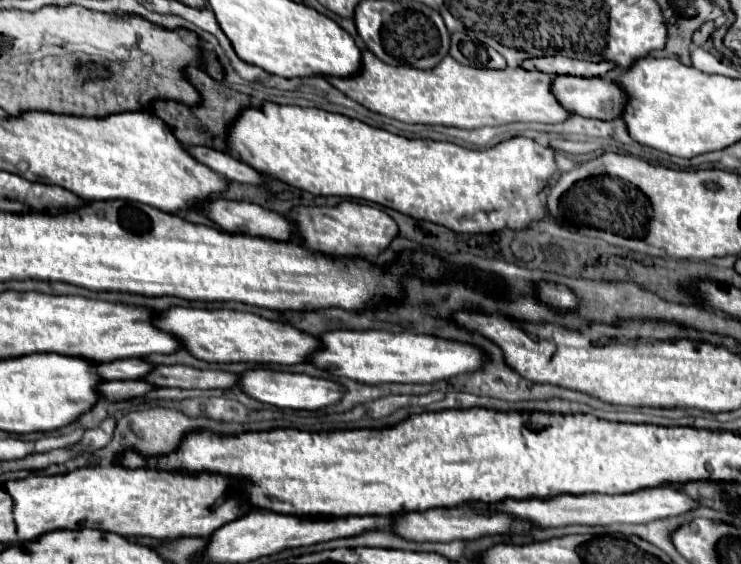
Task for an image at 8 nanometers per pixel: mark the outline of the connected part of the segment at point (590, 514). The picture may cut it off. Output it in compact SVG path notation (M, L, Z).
M656 487L642 489L626 495L558 495L546 501L542 499L524 499L524 501L504 501L492 505L500 511L510 513L512 517L522 517L534 521L536 527L562 527L562 525L610 525L610 523L650 523L656 519L668 519L676 515L690 513L698 509L696 499L688 497L674 487Z

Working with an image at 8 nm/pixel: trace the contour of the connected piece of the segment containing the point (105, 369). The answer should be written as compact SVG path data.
M120 359L120 361L112 361L112 363L96 363L94 371L100 379L104 381L126 381L126 379L140 379L146 373L152 371L154 365L142 361L142 359Z

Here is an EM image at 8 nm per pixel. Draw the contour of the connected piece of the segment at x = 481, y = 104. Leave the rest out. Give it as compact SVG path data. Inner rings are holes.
M370 51L362 53L362 73L356 77L326 77L336 89L354 101L362 103L374 113L398 119L402 123L422 123L422 125L446 125L460 129L496 127L514 121L536 121L536 123L560 123L570 117L570 113L558 103L552 93L554 77L540 71L524 69L476 69L464 67L450 55L440 61L430 71L420 71L414 67L394 67Z

